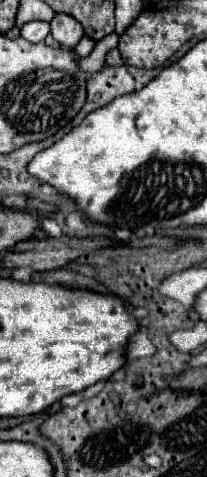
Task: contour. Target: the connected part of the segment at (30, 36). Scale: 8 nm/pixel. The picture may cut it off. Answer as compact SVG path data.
M31 21L21 27L21 37L27 39L29 43L39 43L45 41L49 35L49 23L47 21Z

